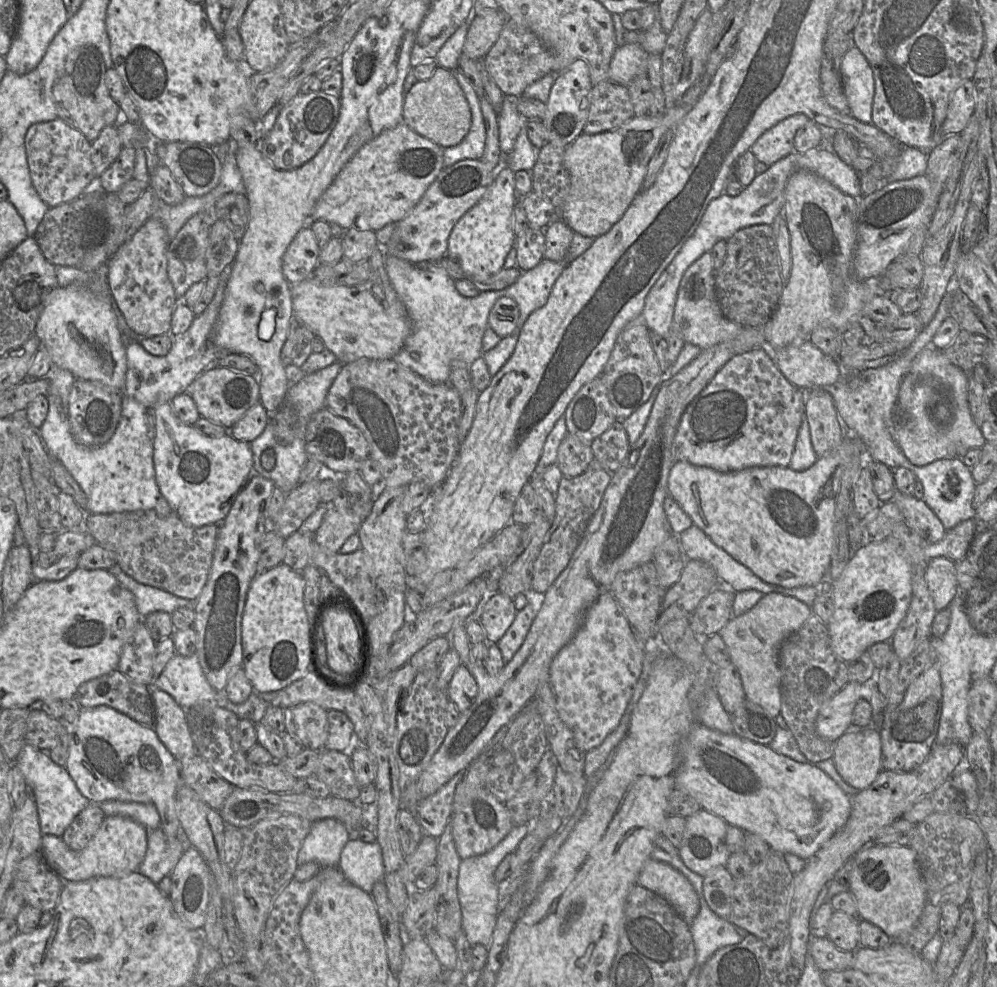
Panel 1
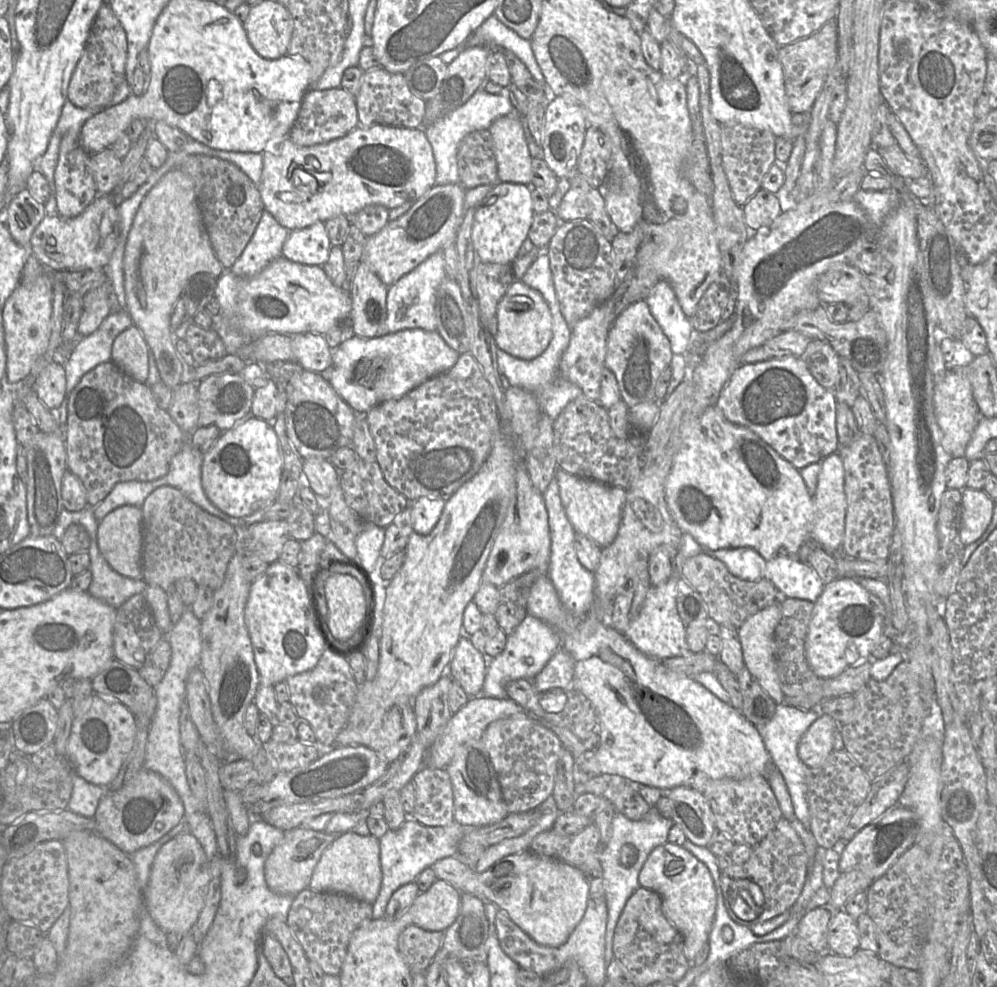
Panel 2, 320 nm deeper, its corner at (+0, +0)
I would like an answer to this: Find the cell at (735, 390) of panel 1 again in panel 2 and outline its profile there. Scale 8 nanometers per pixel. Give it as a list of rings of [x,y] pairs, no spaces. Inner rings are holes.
[[[784,356],[740,365],[715,406],[728,421],[757,434],[798,470],[838,452],[833,389],[822,387],[801,357]]]

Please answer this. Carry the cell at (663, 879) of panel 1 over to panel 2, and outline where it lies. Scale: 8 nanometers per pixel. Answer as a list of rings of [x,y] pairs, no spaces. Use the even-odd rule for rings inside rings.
[[[666,842],[654,848],[649,854],[639,873],[639,884],[641,887],[655,891],[660,895],[663,915],[682,935],[684,955],[692,963],[702,946],[708,942],[716,913],[716,890],[713,878],[706,865],[684,847]]]

